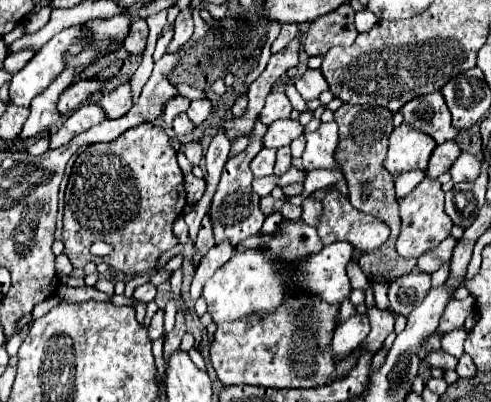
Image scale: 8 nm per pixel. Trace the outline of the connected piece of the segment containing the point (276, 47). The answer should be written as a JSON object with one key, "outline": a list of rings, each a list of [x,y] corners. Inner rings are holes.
{"outline":[[[283,24],[280,35],[272,43],[271,53],[274,54],[284,49],[284,47],[294,39],[296,32],[298,32],[296,24]]]}

